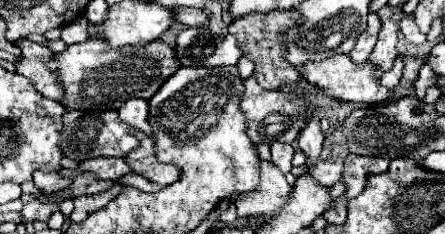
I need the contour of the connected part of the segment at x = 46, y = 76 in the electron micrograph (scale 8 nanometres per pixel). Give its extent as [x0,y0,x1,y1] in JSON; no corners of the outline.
[16,40,60,100]

